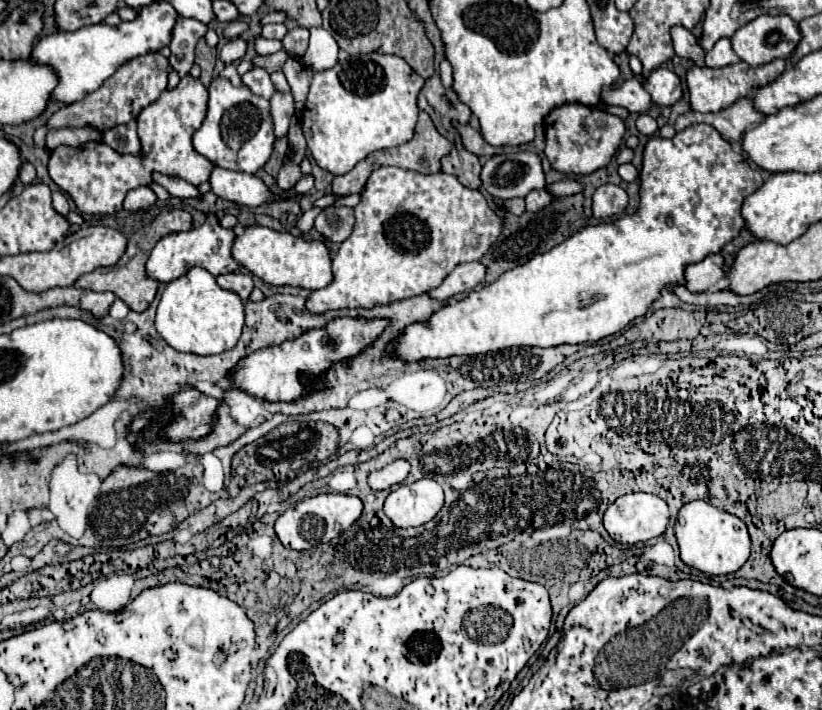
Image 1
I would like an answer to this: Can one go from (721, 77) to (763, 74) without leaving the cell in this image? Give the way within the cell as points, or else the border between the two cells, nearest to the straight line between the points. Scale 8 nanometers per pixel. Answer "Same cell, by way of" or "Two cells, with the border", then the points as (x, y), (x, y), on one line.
Same cell, by way of (746, 78)

